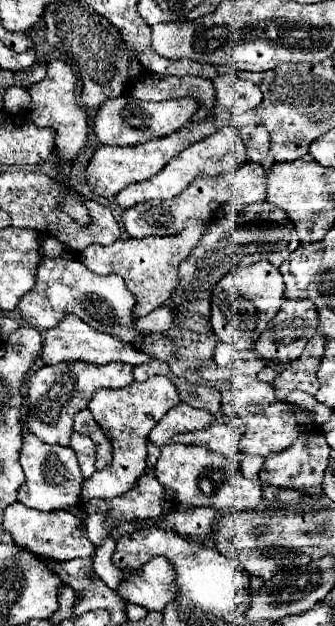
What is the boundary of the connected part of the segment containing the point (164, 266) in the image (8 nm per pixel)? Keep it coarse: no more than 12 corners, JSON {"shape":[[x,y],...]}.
{"shape":[[209,229],[89,245],[81,263],[125,279],[137,319],[179,285],[179,265]]}

